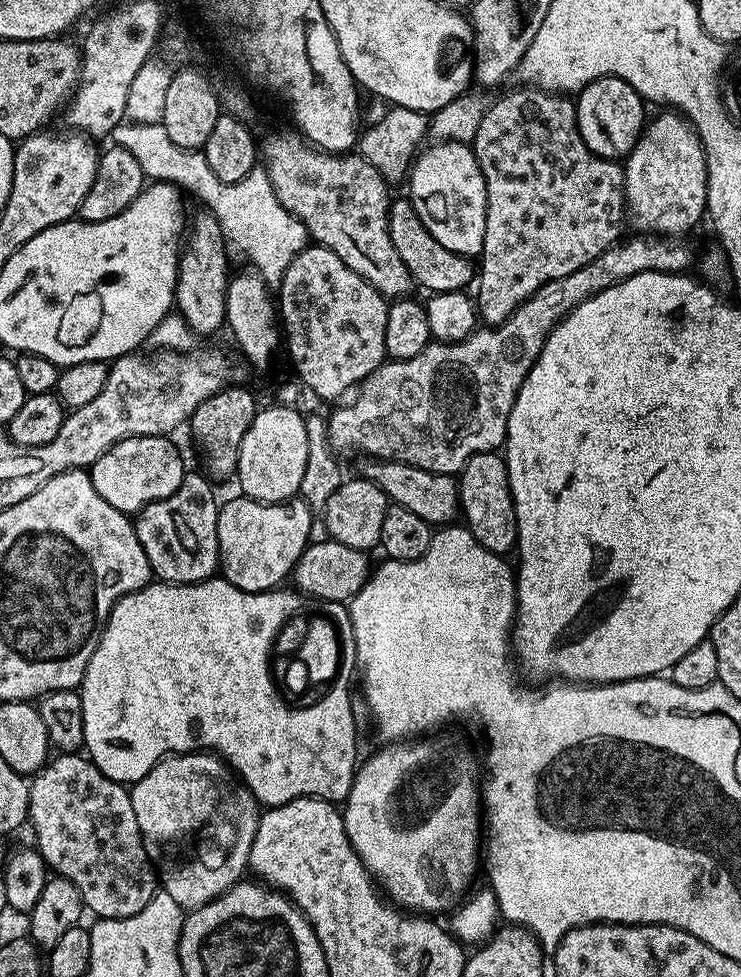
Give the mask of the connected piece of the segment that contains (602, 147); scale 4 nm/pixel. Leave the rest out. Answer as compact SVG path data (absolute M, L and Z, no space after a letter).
M603 76L584 87L575 97L574 103L576 125L588 149L607 160L619 161L627 157L646 123L646 104L640 95L626 81L616 76Z

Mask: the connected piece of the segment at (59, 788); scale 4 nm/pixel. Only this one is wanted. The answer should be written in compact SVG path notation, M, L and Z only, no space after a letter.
M59 753L48 761L39 772L35 773L29 785L28 817L30 828L33 828L36 836L36 841L34 841L35 847L38 853L40 853L40 856L43 857L44 863L48 865L53 873L66 878L78 888L80 897L83 899L87 911L89 913L94 912L95 917L106 920L132 917L134 914L138 914L139 910L144 909L159 891L160 883L158 872L141 837L141 832L138 830L138 820L135 817L131 793L125 785L118 784L112 779L106 778L106 776L98 770L96 764L85 755L79 753Z

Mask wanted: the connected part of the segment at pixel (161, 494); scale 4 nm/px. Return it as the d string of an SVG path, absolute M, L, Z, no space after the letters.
M135 436L110 446L91 466L94 490L114 510L125 514L139 514L147 504L170 498L170 494L184 485L186 475L184 460L170 441L168 436Z

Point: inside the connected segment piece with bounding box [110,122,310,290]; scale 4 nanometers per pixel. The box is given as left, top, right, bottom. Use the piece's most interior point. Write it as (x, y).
(248, 210)

